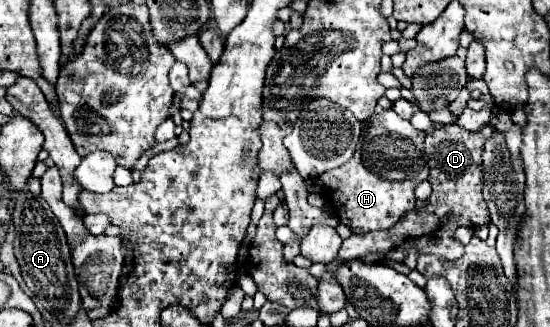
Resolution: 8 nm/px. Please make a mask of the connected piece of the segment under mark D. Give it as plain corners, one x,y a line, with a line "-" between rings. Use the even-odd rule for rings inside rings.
448,124
436,128
426,136
424,152
430,166
428,182
432,184
432,194
426,198
420,210
404,214
396,228
382,232
350,234
338,252
340,260
352,260
356,256
380,254
382,260
404,262
410,248
416,248
418,254
434,254
442,260
458,260
464,254
464,246
454,240
454,230
460,226
480,226
488,224
488,204
482,198
482,150
488,132
466,132
458,124

